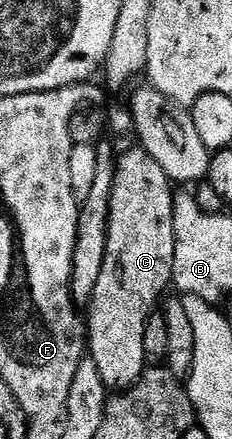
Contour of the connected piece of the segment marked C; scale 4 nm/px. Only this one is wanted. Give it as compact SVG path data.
M134 147L129 149L125 154L116 158L117 170L115 171L115 183L111 191L111 211L109 212L109 238L107 239L107 255L103 259L103 272L99 275L99 283L95 283L95 295L87 306L87 353L91 360L95 363L95 367L99 367L99 379L103 379L106 390L120 391L130 389L136 381L141 378L142 373L147 368L147 362L143 355L143 331L145 325L149 321L149 317L158 308L157 296L166 288L170 288L173 280L173 264L175 263L175 227L173 226L173 198L175 196L174 186L169 180L169 176L163 171L163 167L159 167L159 163L155 163L155 159L151 159L151 155L146 149Z

